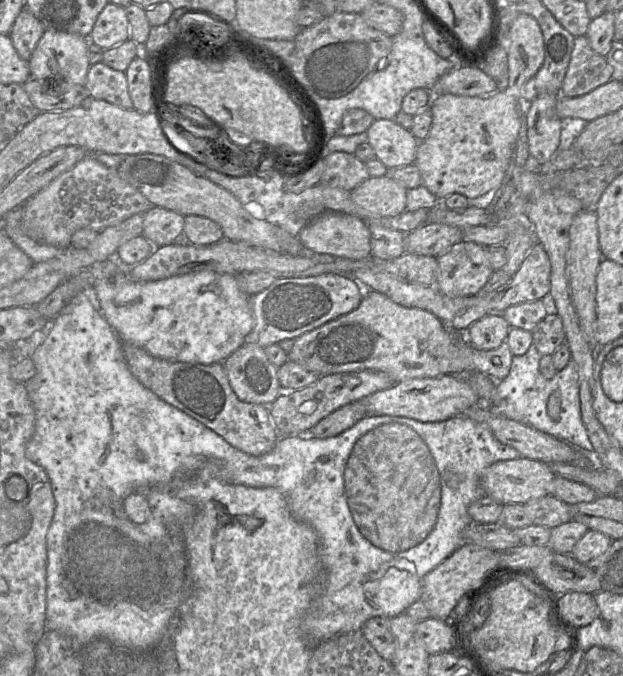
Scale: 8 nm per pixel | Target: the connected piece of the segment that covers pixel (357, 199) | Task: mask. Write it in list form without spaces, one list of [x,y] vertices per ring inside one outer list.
[[[388,174],[369,177],[350,194],[356,206],[363,209],[368,219],[395,217],[406,211],[407,188]]]

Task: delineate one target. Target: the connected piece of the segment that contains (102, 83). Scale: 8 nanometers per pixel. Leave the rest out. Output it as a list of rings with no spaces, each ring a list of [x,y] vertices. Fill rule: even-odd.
[[[103,62],[90,66],[85,87],[95,99],[107,101],[123,109],[134,109],[125,72],[114,70]]]

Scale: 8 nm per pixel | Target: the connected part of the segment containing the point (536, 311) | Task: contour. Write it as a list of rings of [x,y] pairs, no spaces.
[[[535,300],[510,306],[502,315],[511,328],[532,331],[550,310],[548,300]]]

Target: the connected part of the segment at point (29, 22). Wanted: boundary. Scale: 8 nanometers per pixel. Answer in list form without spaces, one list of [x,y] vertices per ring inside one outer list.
[[[25,7],[16,18],[9,36],[20,57],[29,61],[44,32],[41,22]]]

